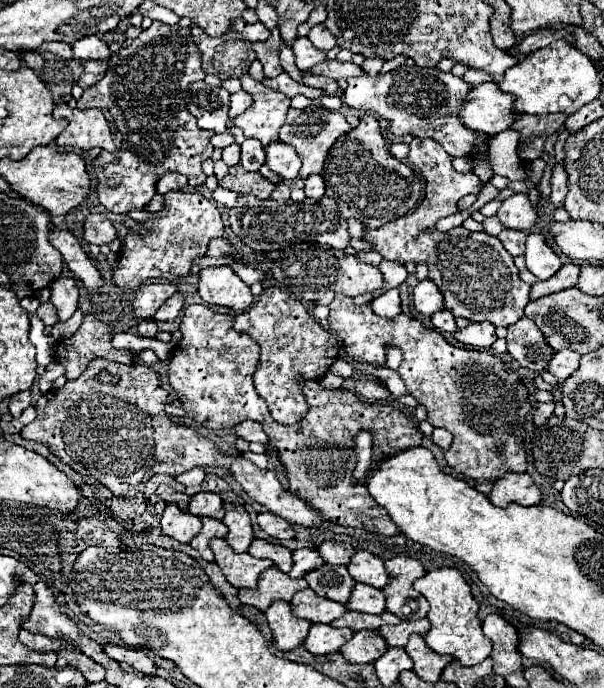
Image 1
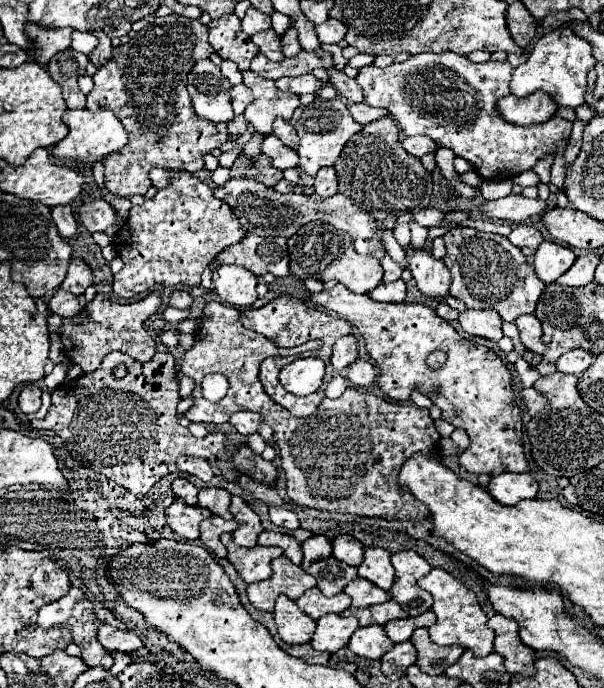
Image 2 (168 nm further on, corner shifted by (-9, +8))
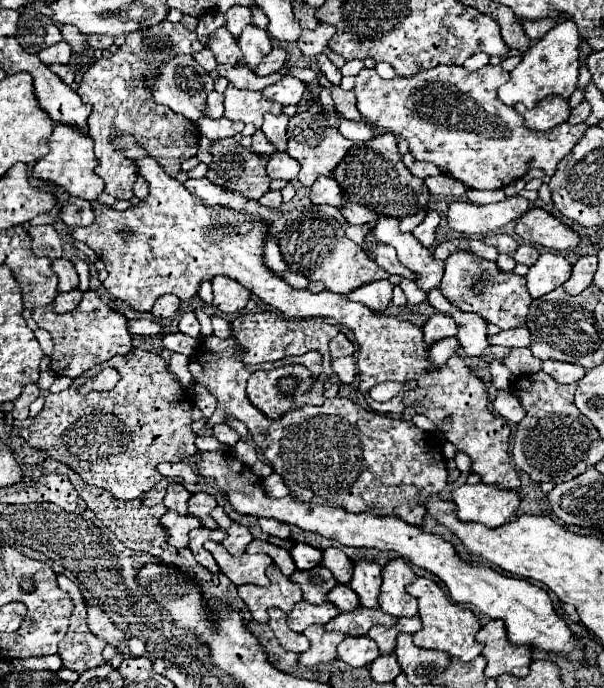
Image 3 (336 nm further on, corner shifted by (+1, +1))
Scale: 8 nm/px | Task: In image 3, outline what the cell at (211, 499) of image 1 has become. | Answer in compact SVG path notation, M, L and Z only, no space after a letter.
M196 493L190 497L188 501L188 513L198 517L202 521L204 527L208 529L216 529L218 525L214 523L214 519L210 517L210 511L216 507L216 497L208 495L208 493Z

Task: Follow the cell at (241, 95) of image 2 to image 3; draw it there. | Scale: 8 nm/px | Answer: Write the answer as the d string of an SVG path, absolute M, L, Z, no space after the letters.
M212 91L212 93L208 95L208 101L206 101L206 113L208 113L212 119L224 117L224 95L222 95L222 93Z

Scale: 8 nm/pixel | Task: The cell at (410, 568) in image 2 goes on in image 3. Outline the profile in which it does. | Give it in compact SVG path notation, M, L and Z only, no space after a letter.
M390 559L382 569L380 609L394 617L412 617L418 613L416 599L406 593L406 585L416 581L416 575L404 559Z

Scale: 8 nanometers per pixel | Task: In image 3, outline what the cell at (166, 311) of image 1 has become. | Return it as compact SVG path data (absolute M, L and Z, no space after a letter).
M164 295L160 297L154 307L152 307L152 315L154 317L172 317L180 307L180 299L176 295Z

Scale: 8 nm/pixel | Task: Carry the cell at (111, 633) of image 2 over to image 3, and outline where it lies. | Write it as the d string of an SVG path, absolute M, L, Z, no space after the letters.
M88 605L88 627L96 637L104 639L112 647L118 647L124 641L124 633L110 621L110 617L92 605Z

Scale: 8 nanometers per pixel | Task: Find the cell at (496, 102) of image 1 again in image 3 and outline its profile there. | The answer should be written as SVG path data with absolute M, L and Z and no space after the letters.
M550 95L542 101L538 101L532 109L526 109L522 105L514 107L524 117L524 127L532 131L548 131L560 123L564 123L570 115L568 101L562 101L558 95Z

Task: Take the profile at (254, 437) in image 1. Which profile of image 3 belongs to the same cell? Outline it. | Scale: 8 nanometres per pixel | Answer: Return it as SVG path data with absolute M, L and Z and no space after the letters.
M226 423L216 425L216 427L212 429L212 435L214 435L220 443L224 443L224 445L234 445L234 443L240 441L240 435L238 435L230 425L226 425Z

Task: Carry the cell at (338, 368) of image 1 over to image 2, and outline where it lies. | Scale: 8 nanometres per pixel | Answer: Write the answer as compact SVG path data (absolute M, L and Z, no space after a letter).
M348 334L348 336L342 336L334 344L334 352L332 352L332 360L330 362L332 362L332 366L334 366L336 372L342 372L356 358L358 358L358 352L356 352L356 336L354 334Z

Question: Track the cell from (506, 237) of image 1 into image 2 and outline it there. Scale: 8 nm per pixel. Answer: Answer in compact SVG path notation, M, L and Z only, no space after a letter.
M516 226L514 230L512 230L512 234L508 236L508 240L514 244L514 246L518 246L518 248L524 248L524 246L528 246L528 248L538 248L540 244L542 244L542 234L534 228L534 226Z

